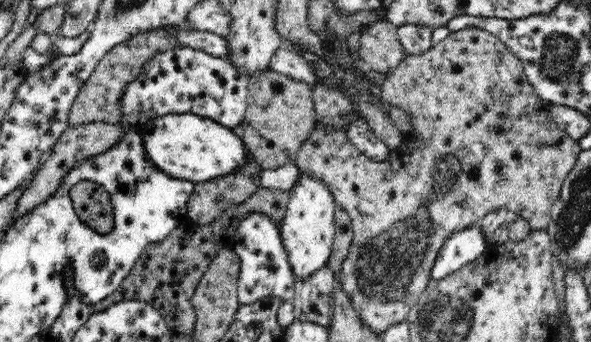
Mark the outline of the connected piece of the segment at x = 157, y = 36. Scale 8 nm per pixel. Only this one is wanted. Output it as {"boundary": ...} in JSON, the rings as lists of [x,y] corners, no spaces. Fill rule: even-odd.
{"boundary":[[[185,19],[183,23],[174,24],[171,26],[157,27],[156,29],[151,29],[142,34],[137,34],[135,37],[116,45],[111,48],[109,53],[106,53],[97,63],[97,67],[91,72],[91,75],[87,77],[87,81],[80,87],[77,97],[75,97],[71,112],[69,115],[68,123],[69,126],[79,126],[89,123],[109,123],[109,124],[119,124],[125,119],[122,111],[122,97],[124,94],[124,89],[131,83],[134,82],[141,74],[144,74],[145,66],[148,61],[156,56],[159,52],[166,52],[175,48],[185,47],[184,43],[180,43],[178,37],[176,37],[176,31],[181,28],[181,30],[195,30],[192,23]]]}

